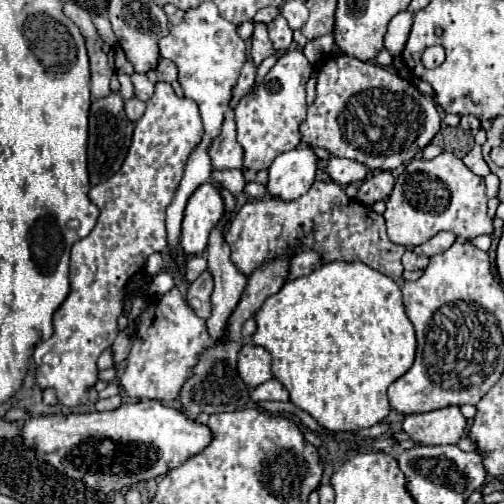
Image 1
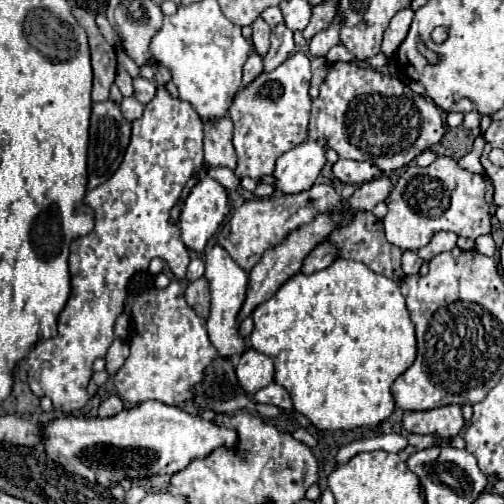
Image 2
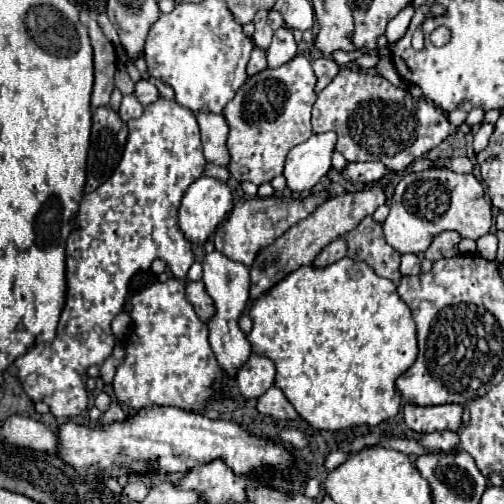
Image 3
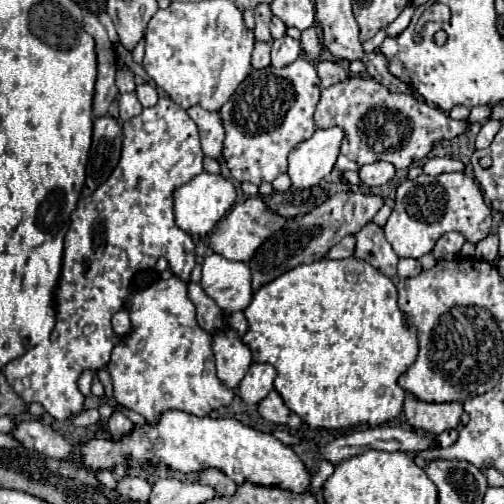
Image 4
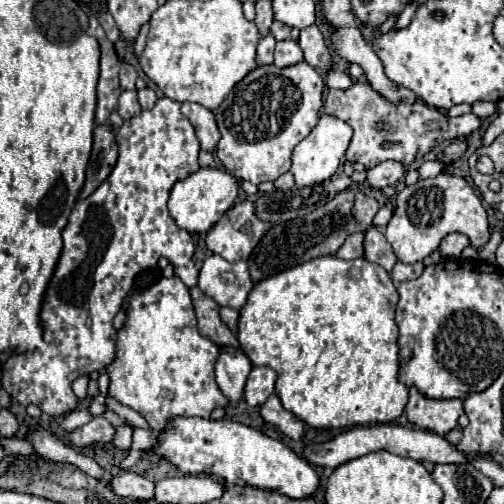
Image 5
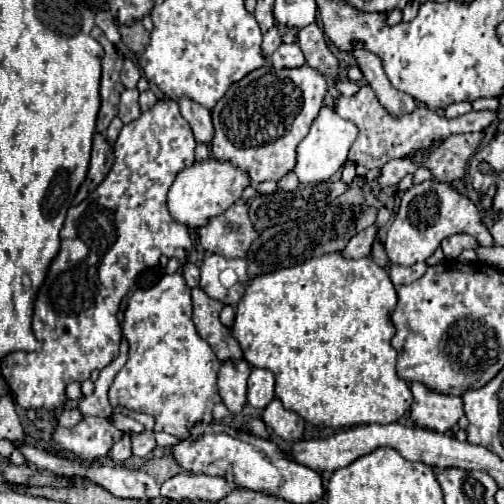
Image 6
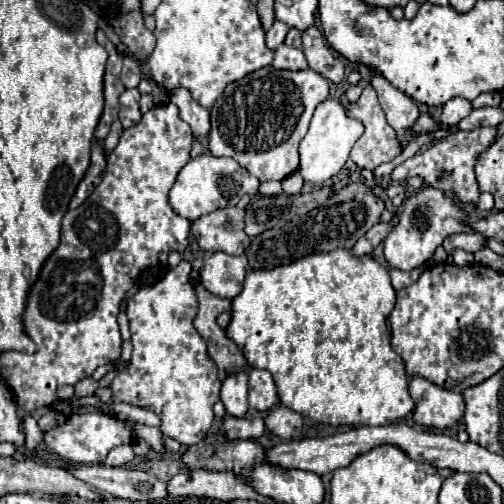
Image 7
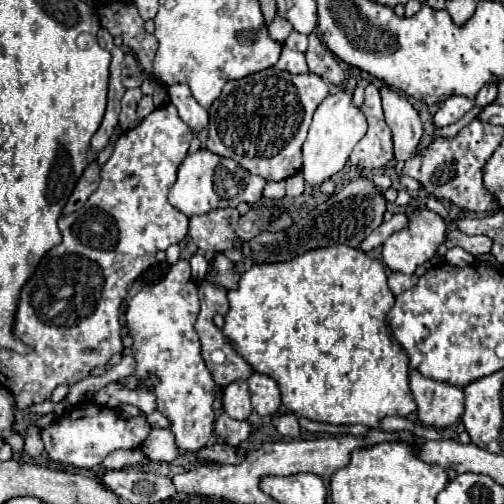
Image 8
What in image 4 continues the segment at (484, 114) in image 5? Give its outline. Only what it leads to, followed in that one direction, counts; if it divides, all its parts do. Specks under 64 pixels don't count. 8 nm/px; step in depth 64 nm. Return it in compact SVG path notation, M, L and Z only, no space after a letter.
M476 106L476 108L472 108L468 122L470 124L474 124L474 122L486 122L488 118L490 118L490 108L488 106Z

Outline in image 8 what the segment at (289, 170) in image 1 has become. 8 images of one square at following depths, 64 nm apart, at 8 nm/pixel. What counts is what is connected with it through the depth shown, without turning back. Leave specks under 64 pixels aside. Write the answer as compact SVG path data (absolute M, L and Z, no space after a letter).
M348 78L346 90L328 96L314 112L314 120L310 124L308 136L302 146L302 160L304 162L302 162L302 170L300 170L304 180L310 182L312 186L320 186L324 180L338 174L344 168L352 148L366 134L368 124L366 124L366 118L362 116L362 112L352 104L352 88L356 88L356 80Z

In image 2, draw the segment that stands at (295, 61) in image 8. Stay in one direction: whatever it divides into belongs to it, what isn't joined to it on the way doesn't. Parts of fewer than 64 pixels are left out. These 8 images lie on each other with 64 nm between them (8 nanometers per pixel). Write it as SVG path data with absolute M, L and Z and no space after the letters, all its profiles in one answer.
M278 24L276 28L272 28L270 34L270 50L264 56L264 72L272 72L274 68L278 68L292 52L294 52L294 40L292 40L292 30L286 28L286 24Z

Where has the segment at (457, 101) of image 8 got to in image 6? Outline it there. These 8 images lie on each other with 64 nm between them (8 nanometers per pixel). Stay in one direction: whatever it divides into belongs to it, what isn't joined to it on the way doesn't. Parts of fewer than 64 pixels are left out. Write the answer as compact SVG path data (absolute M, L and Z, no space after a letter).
M454 102L446 108L446 118L456 118L456 116L462 116L462 114L468 114L472 110L472 106L468 102Z

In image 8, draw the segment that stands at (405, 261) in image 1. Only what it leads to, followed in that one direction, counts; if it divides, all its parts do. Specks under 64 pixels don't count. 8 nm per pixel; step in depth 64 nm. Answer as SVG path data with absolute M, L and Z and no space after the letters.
M392 272L390 278L388 278L388 286L390 286L390 290L394 292L394 296L398 296L398 294L402 294L404 290L415 286L417 281L418 278L414 274L408 275L402 274L402 272Z

